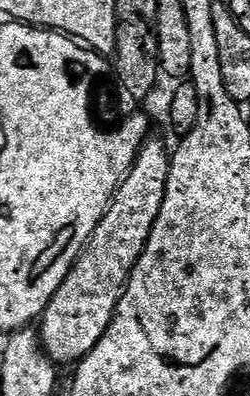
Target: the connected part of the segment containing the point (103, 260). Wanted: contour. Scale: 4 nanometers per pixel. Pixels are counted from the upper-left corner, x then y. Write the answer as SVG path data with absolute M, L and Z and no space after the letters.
M156 137L145 140L133 168L109 200L109 207L93 230L93 236L41 314L41 342L54 363L80 363L87 353L91 353L91 349L95 349L95 345L99 345L103 333L107 333L131 273L151 237L159 209L163 209L170 158L170 148L165 148L163 140Z

